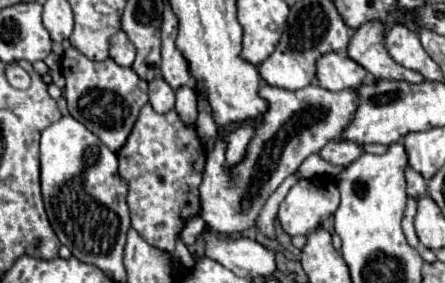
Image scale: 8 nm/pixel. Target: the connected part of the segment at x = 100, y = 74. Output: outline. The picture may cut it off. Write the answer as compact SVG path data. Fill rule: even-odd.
M77 48L65 50L63 76L67 80L65 98L69 112L75 120L83 122L87 130L103 138L103 144L113 152L119 152L147 100L147 82L141 80L133 68L119 66L113 58L93 62Z

